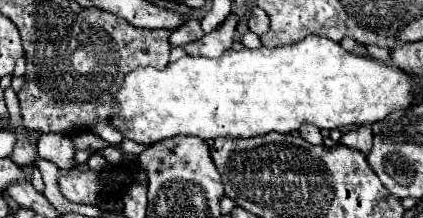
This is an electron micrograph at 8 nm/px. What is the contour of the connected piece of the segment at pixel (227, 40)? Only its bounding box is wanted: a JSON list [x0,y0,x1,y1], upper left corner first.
[183,16,237,58]

